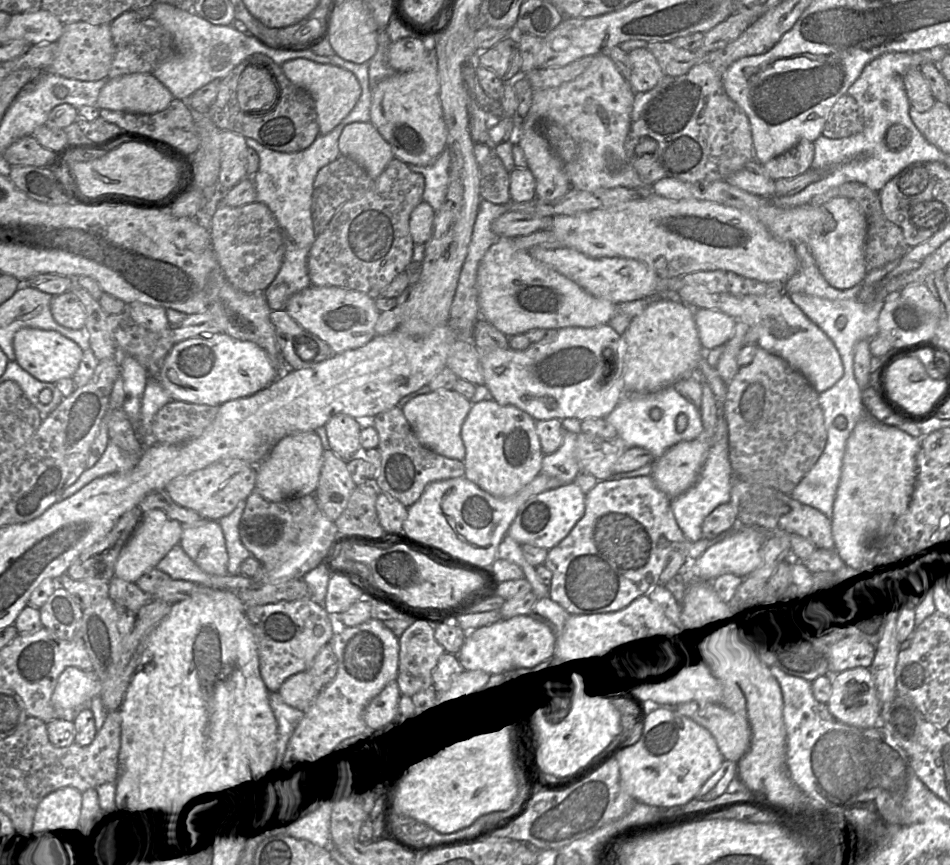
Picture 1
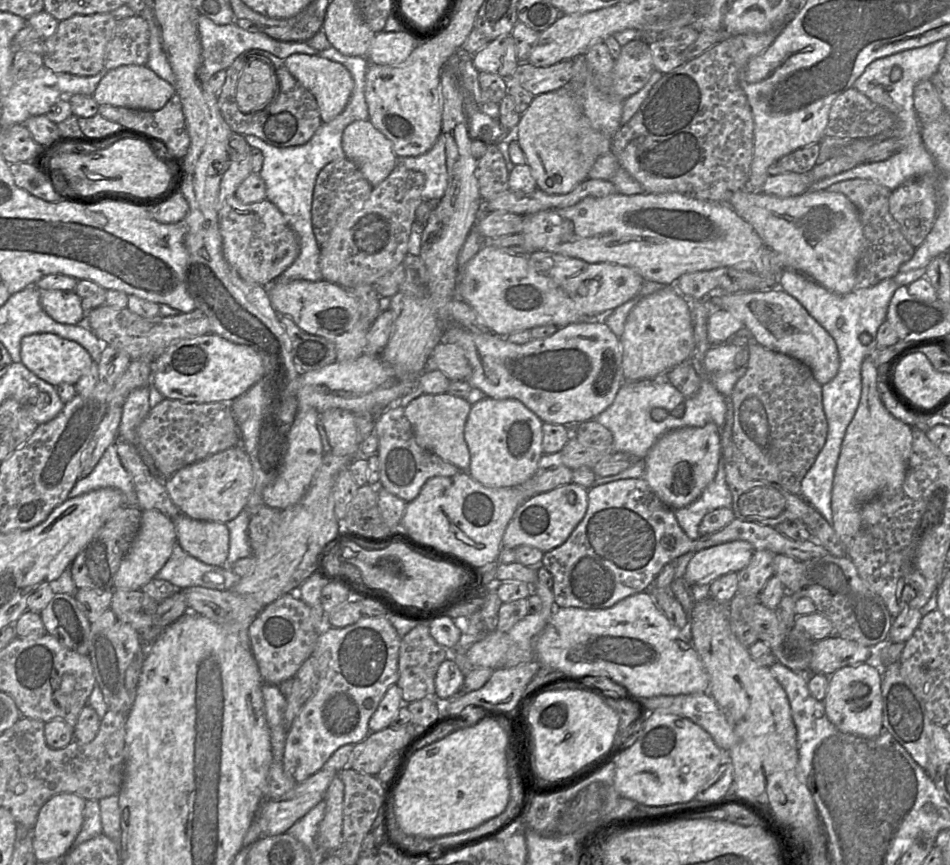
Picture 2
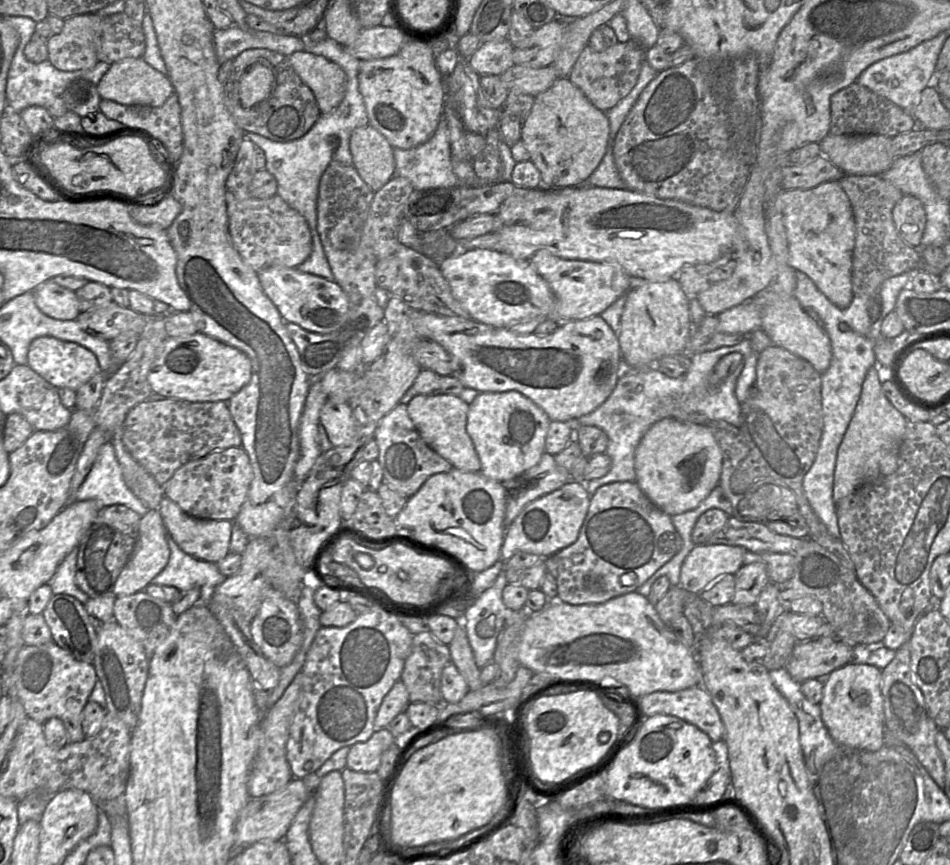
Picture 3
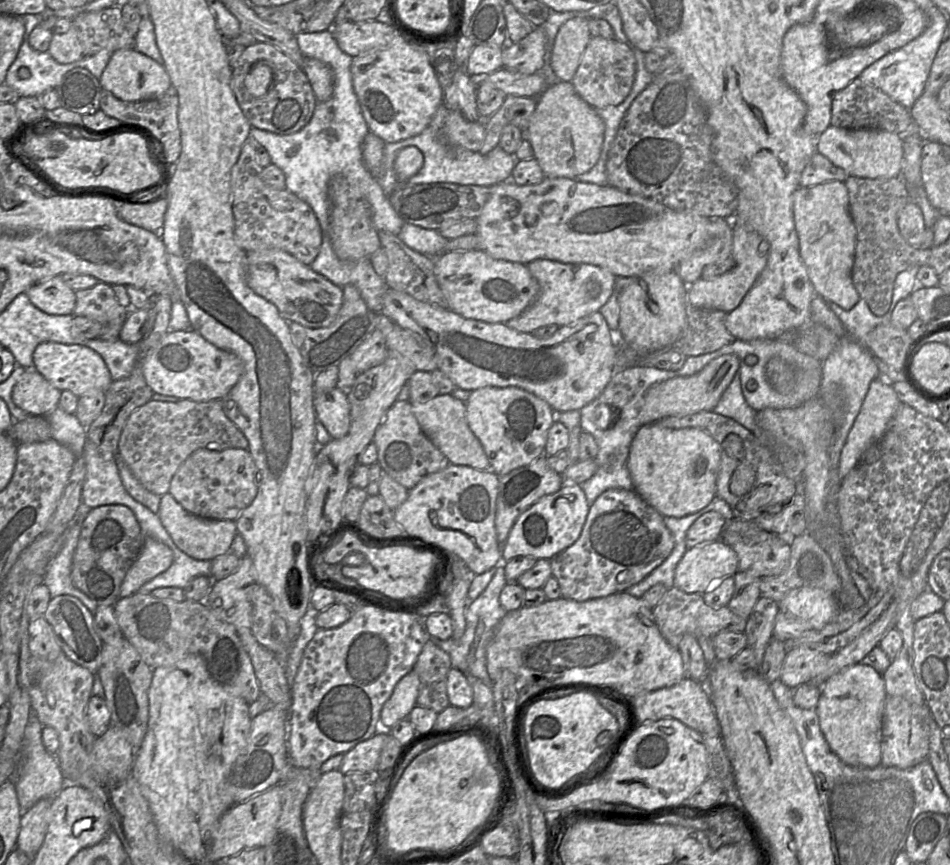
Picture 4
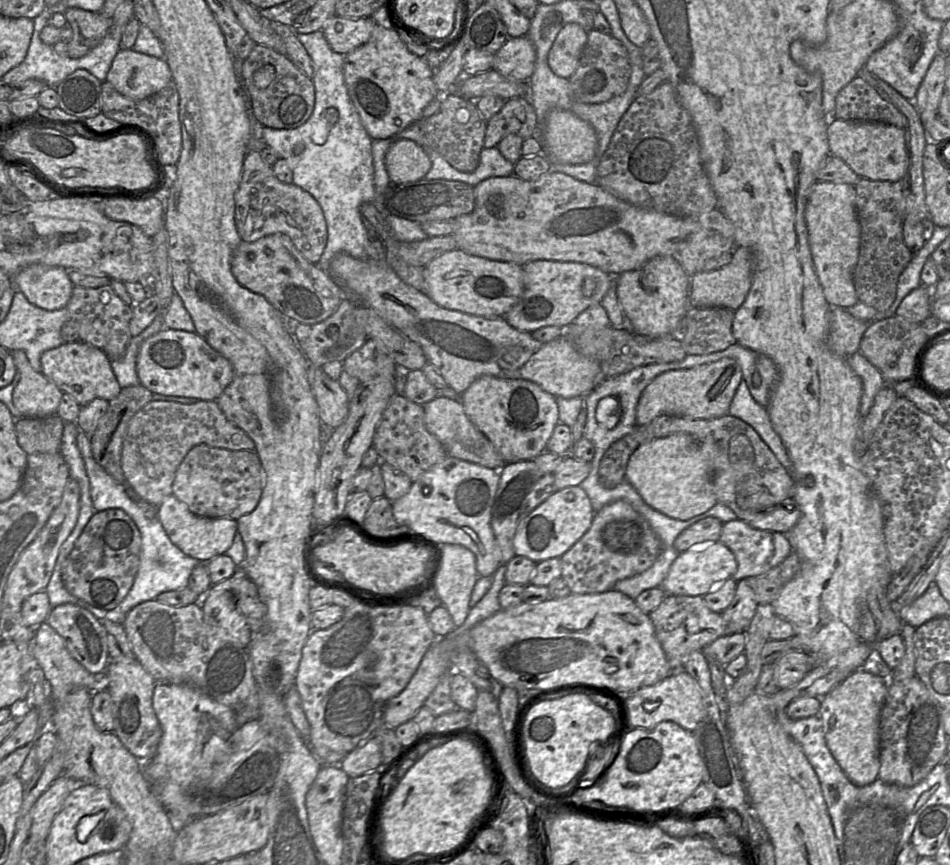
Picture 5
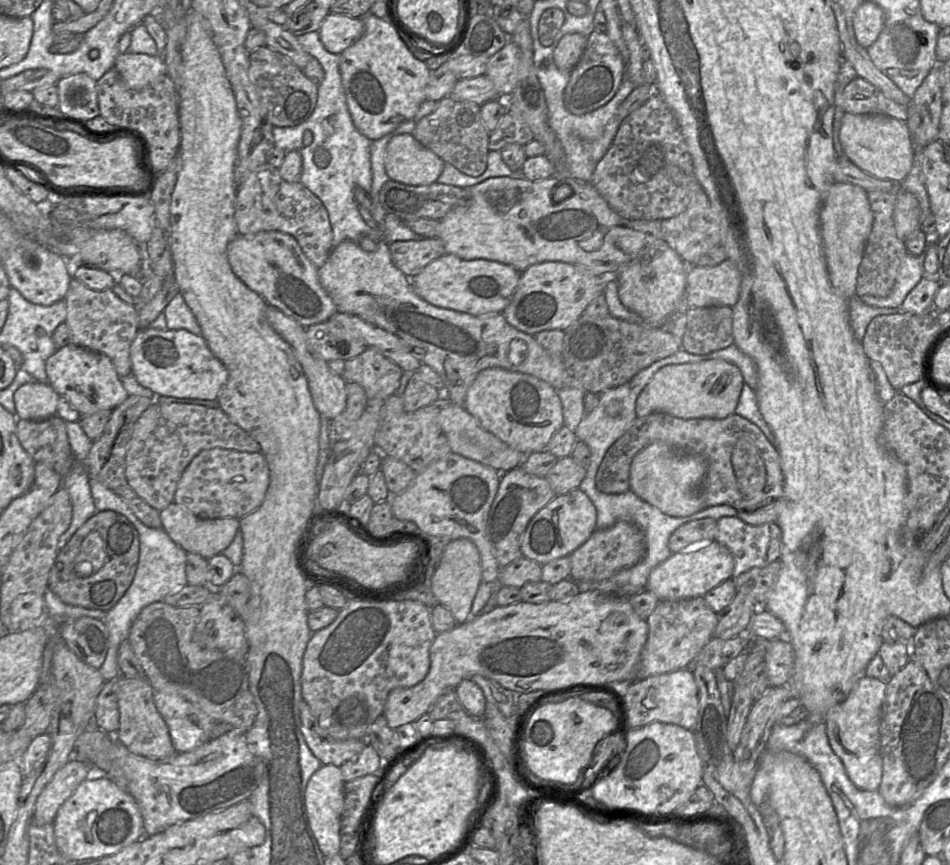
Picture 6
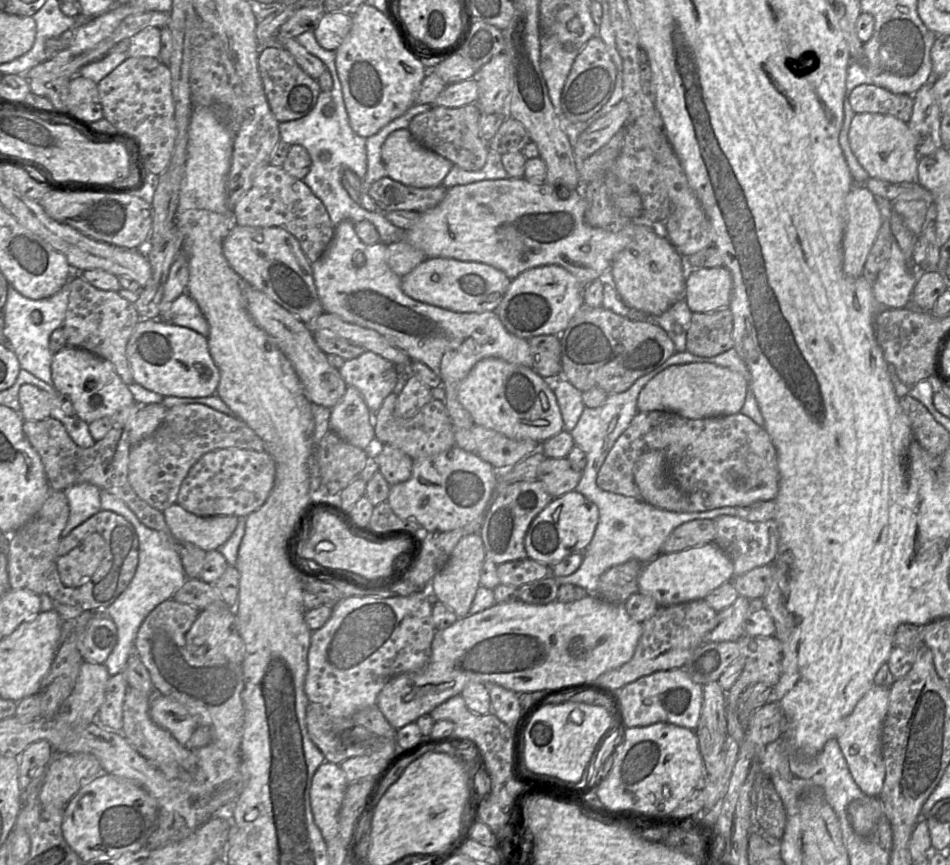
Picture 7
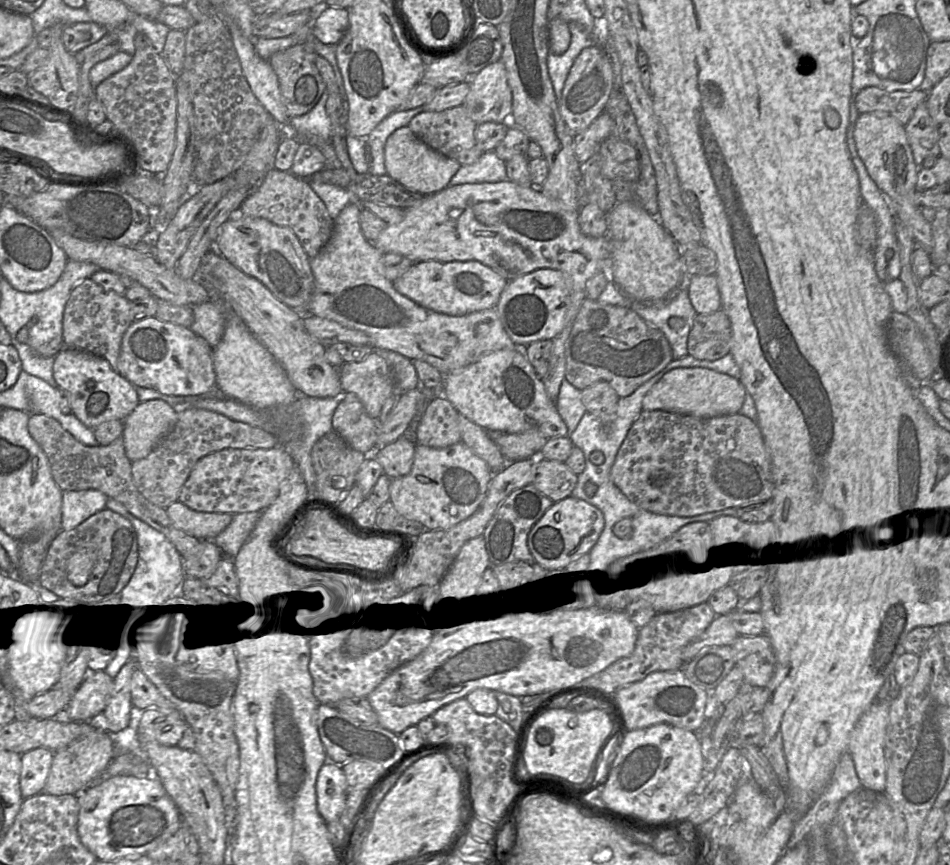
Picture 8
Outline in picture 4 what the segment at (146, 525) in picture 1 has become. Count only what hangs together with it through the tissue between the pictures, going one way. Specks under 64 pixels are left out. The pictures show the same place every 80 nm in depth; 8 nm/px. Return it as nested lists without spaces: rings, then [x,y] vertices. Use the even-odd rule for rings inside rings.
[[[144,537],[140,552],[121,584],[120,598],[135,594],[143,584],[167,570],[172,561],[172,550],[166,544]]]

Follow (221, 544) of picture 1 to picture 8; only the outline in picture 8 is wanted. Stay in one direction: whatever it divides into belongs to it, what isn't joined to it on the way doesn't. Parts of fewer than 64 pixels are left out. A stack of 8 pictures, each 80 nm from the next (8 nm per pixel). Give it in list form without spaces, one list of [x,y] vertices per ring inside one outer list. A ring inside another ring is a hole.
[[[176,501],[166,509],[174,526],[199,540],[213,540],[232,521],[229,513],[205,513]]]

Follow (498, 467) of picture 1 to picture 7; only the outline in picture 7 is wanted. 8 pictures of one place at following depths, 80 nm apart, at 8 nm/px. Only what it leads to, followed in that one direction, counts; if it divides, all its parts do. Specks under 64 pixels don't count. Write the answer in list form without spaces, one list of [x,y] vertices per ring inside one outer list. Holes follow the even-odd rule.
[[[496,357],[481,359],[460,383],[457,396],[475,424],[514,440],[531,439],[543,443],[564,430],[553,383],[530,367]]]

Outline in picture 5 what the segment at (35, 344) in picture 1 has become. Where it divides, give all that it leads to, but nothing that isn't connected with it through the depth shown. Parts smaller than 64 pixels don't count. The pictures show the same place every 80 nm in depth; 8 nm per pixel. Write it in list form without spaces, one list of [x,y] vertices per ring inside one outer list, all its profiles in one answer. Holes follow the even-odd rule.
[[[82,341],[63,343],[41,355],[41,373],[63,393],[71,395],[80,406],[95,399],[111,401],[122,390],[106,353]]]

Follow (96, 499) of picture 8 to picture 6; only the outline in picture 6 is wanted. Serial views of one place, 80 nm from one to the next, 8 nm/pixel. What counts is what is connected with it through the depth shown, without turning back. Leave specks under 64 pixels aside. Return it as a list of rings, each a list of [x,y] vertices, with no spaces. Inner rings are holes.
[[[76,462],[62,486],[70,495],[72,502],[72,521],[69,528],[61,535],[58,542],[58,551],[61,550],[73,534],[95,513],[96,508],[91,494],[90,478],[83,463]]]

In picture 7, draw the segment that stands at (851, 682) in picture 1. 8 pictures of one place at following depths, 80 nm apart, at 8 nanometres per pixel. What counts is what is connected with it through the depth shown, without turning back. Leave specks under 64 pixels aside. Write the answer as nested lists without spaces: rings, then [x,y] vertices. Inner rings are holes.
[[[875,684],[844,720],[844,730],[836,738],[853,780],[865,795],[871,797],[879,796],[885,778],[882,727],[888,710],[889,693],[890,688]]]

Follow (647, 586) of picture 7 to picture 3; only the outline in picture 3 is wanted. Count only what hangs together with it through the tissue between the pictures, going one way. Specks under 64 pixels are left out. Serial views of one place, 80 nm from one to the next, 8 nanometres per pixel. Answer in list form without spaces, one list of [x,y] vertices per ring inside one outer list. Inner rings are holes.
[[[723,544],[696,545],[685,558],[677,586],[700,594],[724,575],[735,575],[744,565],[746,550],[740,546]]]

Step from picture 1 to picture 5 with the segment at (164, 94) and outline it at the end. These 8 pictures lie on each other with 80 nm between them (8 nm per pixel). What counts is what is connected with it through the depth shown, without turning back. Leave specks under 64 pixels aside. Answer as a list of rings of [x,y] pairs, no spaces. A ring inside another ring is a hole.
[[[121,48],[115,56],[106,81],[132,100],[142,100],[164,89],[172,72],[164,58],[156,58],[133,49]]]

